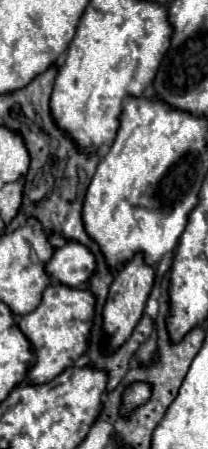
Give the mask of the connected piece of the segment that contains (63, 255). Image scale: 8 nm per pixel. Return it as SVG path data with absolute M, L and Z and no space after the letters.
M66 242L46 264L46 272L62 284L82 286L96 274L96 258L80 242Z

